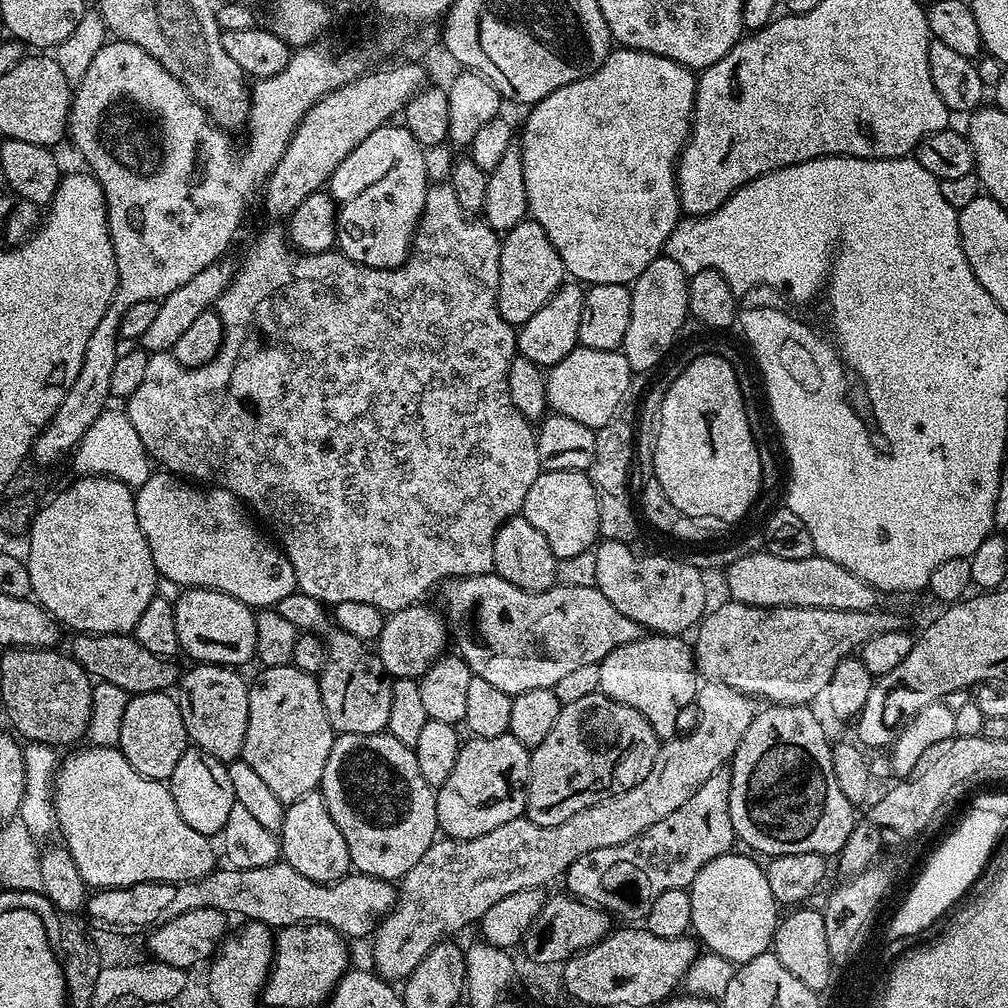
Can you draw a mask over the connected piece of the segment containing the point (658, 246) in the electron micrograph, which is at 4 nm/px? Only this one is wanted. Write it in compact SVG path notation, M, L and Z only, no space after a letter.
M617 47L608 53L606 62L594 70L586 78L578 82L570 82L570 86L562 86L554 90L546 98L531 105L528 117L524 120L524 133L519 133L518 147L522 154L522 174L526 176L526 198L528 199L528 216L546 230L546 238L558 250L558 258L562 258L565 273L573 281L584 286L594 284L627 284L631 285L640 277L642 270L650 266L664 250L666 238L674 230L674 226L682 219L680 195L676 189L676 165L678 157L684 151L692 131L692 111L696 108L696 81L693 69L683 68L670 58L662 58L658 54L639 52L633 48Z

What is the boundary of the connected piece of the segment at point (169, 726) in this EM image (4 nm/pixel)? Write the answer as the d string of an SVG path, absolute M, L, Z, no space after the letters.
M164 690L135 693L122 714L118 747L126 762L130 762L130 766L134 766L138 774L151 780L171 781L174 766L178 766L182 754L190 747L188 731L182 722L179 699Z

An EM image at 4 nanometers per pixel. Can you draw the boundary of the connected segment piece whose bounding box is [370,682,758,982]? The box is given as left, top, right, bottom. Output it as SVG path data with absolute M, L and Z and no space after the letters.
M715 682L705 683L699 689L694 701L696 725L693 726L692 732L663 741L650 774L646 774L643 782L631 788L629 792L590 806L574 814L574 818L570 818L565 824L558 826L538 826L530 819L521 818L514 822L506 822L506 826L498 826L498 830L490 830L490 834L482 834L482 838L437 839L436 843L430 846L430 850L426 850L426 854L422 854L422 858L418 858L418 862L414 862L412 869L399 881L399 903L380 921L379 928L371 937L373 964L371 967L376 975L389 982L407 980L409 974L418 966L418 962L426 958L426 954L435 944L441 943L445 938L455 937L452 935L462 931L467 924L475 925L480 922L490 906L494 906L508 894L531 888L543 889L551 880L559 881L571 864L577 862L583 855L590 854L592 850L630 842L632 838L637 838L650 826L654 826L654 822L662 822L662 818L670 818L670 814L674 814L678 806L690 802L690 798L698 794L706 778L721 771L731 761L746 730L750 730L750 722L754 722L758 711L756 704L757 701L753 697L745 696L743 692L734 690L730 686Z

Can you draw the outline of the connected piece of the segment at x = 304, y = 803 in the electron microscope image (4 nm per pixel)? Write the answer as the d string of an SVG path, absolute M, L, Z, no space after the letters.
M319 791L293 800L285 807L284 825L278 839L283 863L294 866L298 874L306 874L306 878L319 884L331 885L349 875L352 859L350 850L346 850L346 838L342 838L342 830L334 826L334 818L330 818L330 810L326 810L326 802Z

